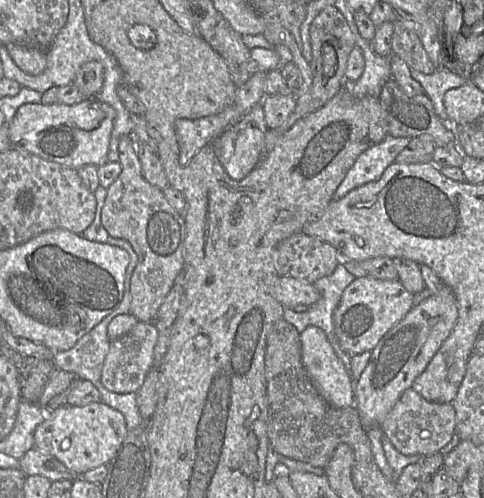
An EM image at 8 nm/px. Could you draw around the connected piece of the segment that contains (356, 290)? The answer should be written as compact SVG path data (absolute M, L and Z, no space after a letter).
M356 278L344 290L333 315L334 328L341 348L351 357L372 351L381 338L412 309L413 297L399 279Z

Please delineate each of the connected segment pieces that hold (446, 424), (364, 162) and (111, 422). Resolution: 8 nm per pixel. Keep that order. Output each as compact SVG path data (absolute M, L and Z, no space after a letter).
M409 388L403 392L379 427L400 453L428 456L439 452L452 440L456 428L456 413L452 403L427 401Z
M387 135L383 141L361 153L338 186L334 199L341 199L351 190L379 180L386 168L395 162L398 154L411 139Z
M103 402L84 406L64 405L46 411L45 419L34 432L34 447L54 456L75 476L107 464L117 453L128 433L123 414Z

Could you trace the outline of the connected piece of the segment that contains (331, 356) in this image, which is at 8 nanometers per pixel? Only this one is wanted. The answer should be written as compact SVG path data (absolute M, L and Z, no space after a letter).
M308 326L300 333L302 362L314 387L330 405L337 408L354 406L354 393L351 385L351 377L339 357L336 355L325 332L316 326Z

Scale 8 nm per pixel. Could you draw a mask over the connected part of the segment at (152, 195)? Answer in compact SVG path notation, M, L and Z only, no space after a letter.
M126 135L120 139L118 155L122 170L117 179L107 188L107 195L101 210L101 223L111 237L128 241L137 254L138 262L130 279L130 314L138 321L154 323L161 303L184 266L185 222L183 216L165 198L163 191L144 179L141 163L135 151L133 135Z

